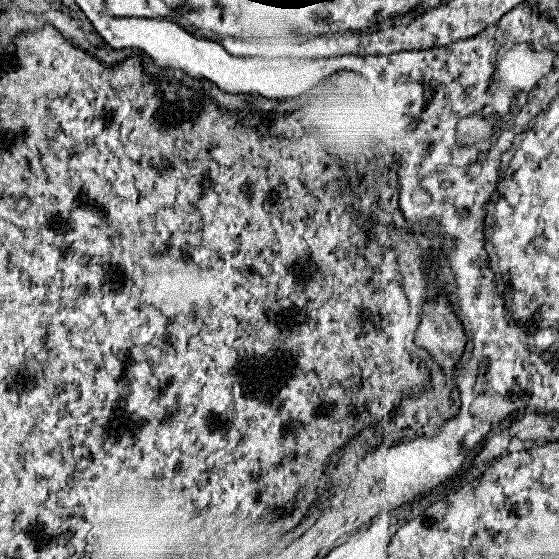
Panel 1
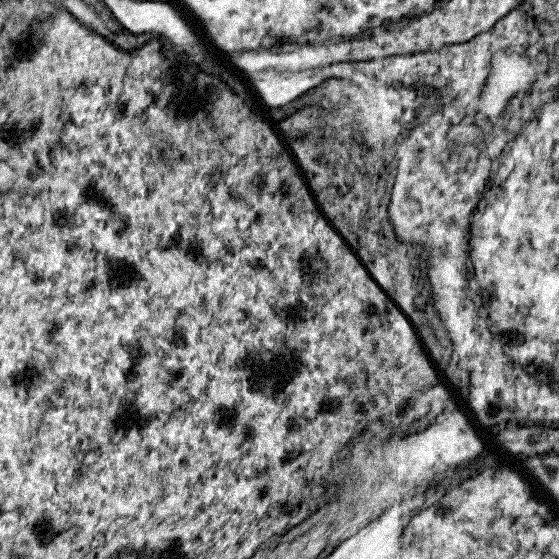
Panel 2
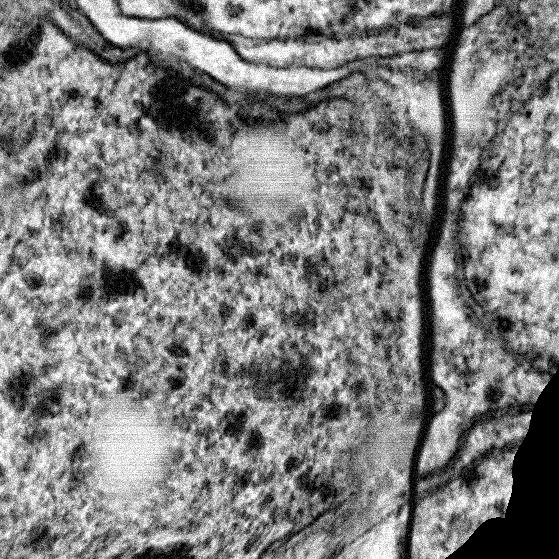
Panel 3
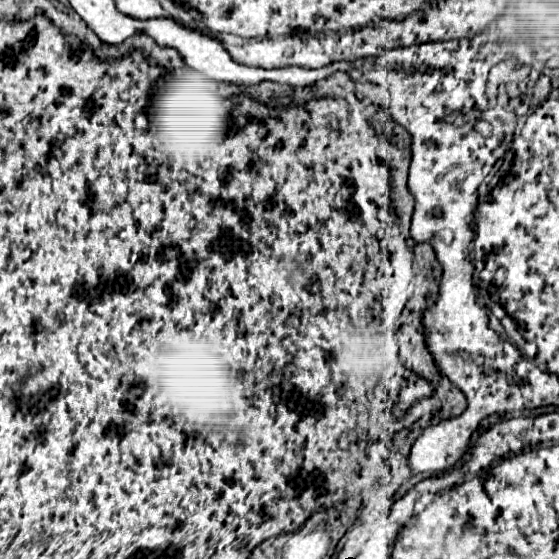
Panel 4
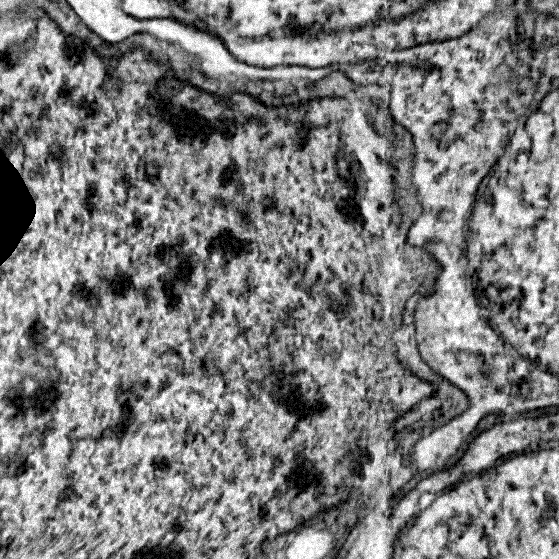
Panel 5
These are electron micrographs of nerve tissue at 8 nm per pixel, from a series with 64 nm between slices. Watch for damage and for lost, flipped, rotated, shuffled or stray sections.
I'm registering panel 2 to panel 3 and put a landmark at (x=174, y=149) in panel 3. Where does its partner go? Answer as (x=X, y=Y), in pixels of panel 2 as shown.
(x=180, y=139)

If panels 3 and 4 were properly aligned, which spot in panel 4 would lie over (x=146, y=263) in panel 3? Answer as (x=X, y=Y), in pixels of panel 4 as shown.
(x=140, y=262)

